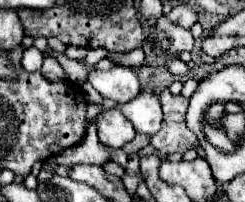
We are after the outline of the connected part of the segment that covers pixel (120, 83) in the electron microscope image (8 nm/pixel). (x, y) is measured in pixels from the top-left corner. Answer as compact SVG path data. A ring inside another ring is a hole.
M112 66L110 70L92 70L88 82L102 98L110 98L118 104L124 104L138 96L140 80L128 66Z

